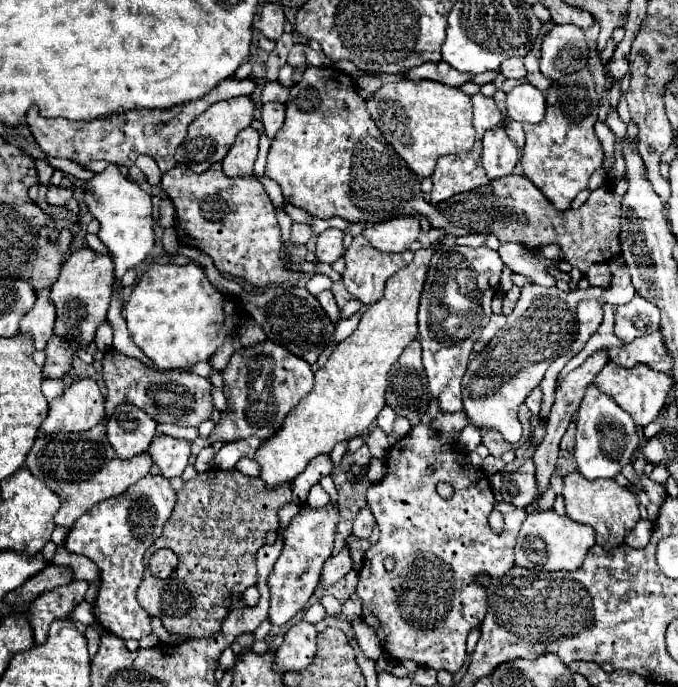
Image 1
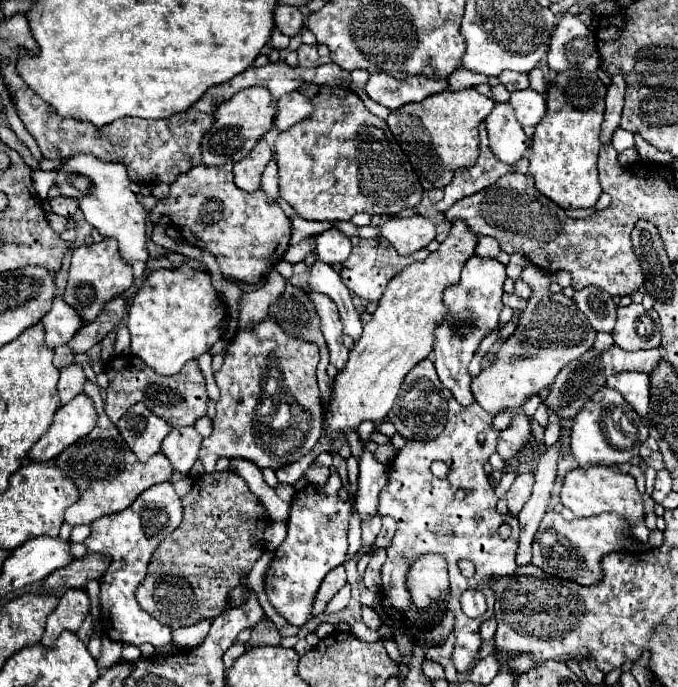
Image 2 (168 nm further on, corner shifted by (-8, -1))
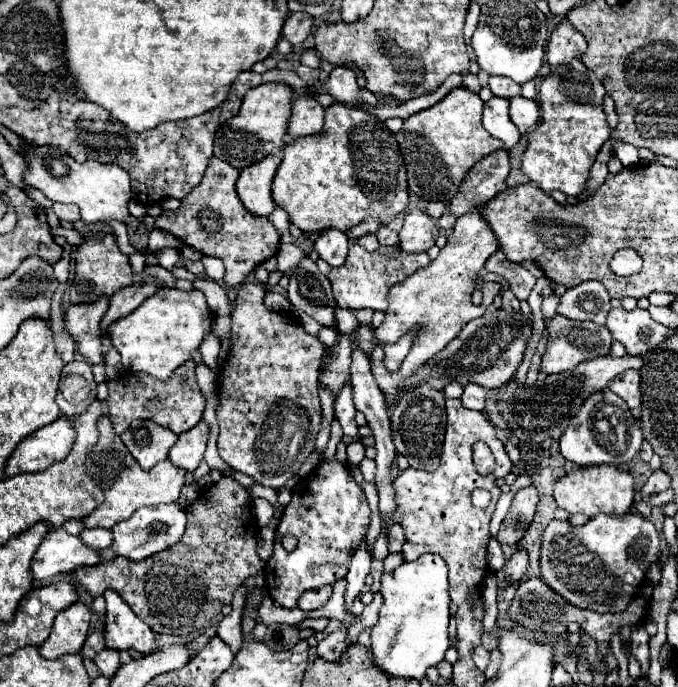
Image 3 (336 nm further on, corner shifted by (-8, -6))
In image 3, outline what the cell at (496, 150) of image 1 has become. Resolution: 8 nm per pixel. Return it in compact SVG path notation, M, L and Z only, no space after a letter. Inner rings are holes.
M492 96L486 104L484 104L484 112L482 112L482 124L484 128L498 140L504 142L504 148L510 150L518 140L520 140L520 132L518 128L510 122L508 116L508 100L504 98L496 98Z

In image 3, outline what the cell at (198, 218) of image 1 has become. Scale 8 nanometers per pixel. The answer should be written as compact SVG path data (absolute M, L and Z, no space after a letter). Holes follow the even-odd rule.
M212 156L200 186L194 188L200 192L208 190L210 194L202 198L202 196L190 192L182 200L178 210L162 212L154 222L154 228L174 234L176 238L180 238L184 244L192 246L200 254L220 258L226 266L224 282L228 286L244 284L248 274L256 266L266 262L268 258L276 256L278 246L280 246L280 236L278 236L276 228L272 226L272 222L268 218L252 216L250 212L246 212L244 206L240 206L240 200L238 200L236 188L234 188L236 180L238 180L238 170L232 168L228 162Z

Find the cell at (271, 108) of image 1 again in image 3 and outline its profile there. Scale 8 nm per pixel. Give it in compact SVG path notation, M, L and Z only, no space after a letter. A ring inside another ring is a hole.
M296 98L288 124L290 138L318 134L324 126L324 108L314 98Z

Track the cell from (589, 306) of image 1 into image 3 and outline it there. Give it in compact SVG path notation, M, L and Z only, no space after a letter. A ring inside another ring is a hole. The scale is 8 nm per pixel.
M582 282L566 290L556 312L570 320L592 320L596 324L606 324L610 308L610 296L600 282Z

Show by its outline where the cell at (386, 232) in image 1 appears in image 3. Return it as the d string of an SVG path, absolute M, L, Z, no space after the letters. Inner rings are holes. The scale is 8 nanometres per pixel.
M410 210L404 216L400 230L400 248L404 252L426 252L436 244L438 224L432 216L422 210Z

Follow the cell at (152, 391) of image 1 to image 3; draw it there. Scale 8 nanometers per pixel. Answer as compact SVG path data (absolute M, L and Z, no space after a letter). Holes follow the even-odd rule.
M188 360L184 366L176 368L172 376L164 382L152 378L152 376L140 376L140 372L124 372L118 380L108 382L108 410L110 410L110 420L112 426L118 434L126 432L132 420L154 420L160 426L170 428L172 432L180 434L190 428L194 428L202 420L202 412L206 406L206 398L200 392L196 384L196 374L194 374L196 364Z

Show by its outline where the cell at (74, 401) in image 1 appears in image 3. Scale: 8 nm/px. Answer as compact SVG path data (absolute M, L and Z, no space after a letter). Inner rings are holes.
M62 416L50 426L44 426L22 440L16 452L12 452L8 458L4 474L16 476L24 472L42 472L54 462L64 460L64 456L68 456L72 450L74 440L76 436L72 432L72 426L68 424L68 418Z

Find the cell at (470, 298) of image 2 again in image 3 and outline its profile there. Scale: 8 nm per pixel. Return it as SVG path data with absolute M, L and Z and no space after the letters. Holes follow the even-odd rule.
M468 384L464 388L460 400L462 400L464 408L468 408L468 410L478 410L478 412L484 412L486 410L486 390L482 386Z

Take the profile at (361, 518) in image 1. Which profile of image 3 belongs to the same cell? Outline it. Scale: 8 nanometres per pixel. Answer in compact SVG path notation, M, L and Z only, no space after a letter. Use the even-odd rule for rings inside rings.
M394 524L388 532L388 548L390 552L402 552L404 546L404 530L400 524Z

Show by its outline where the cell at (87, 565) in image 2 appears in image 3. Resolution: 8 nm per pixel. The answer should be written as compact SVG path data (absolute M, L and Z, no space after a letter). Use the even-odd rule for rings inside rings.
M224 476L220 482L200 492L200 498L186 508L188 526L180 542L174 546L152 554L146 560L132 562L128 558L114 558L110 562L100 562L96 566L84 566L74 572L76 580L92 594L102 596L106 590L114 590L120 598L132 608L132 612L146 622L156 634L170 636L188 636L200 628L212 626L222 616L222 606L232 602L236 588L244 582L244 578L258 574L264 568L264 562L256 554L256 532L258 524L252 514L252 498L246 488L236 480Z

